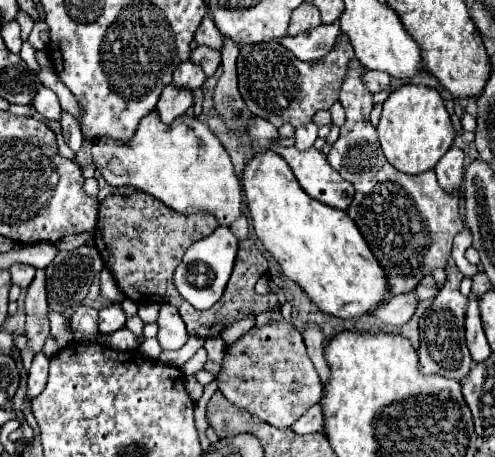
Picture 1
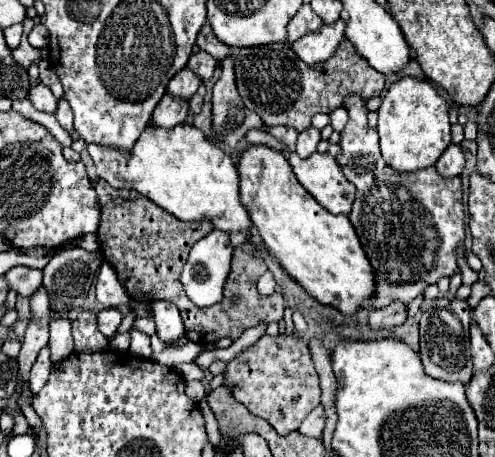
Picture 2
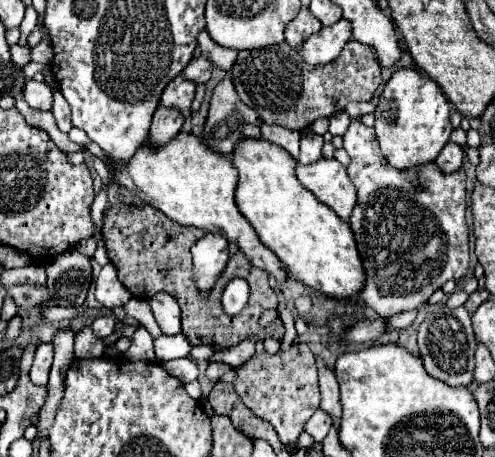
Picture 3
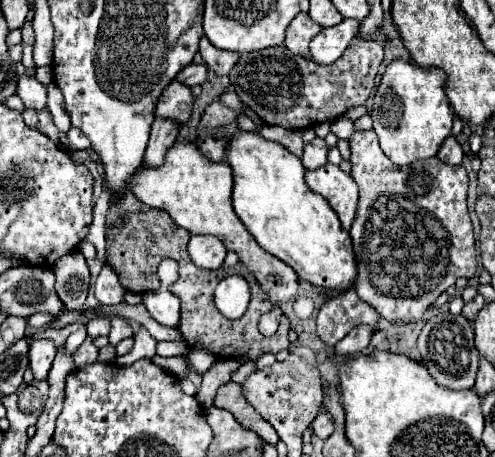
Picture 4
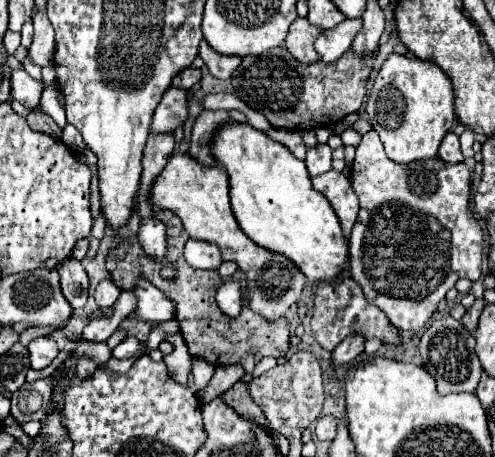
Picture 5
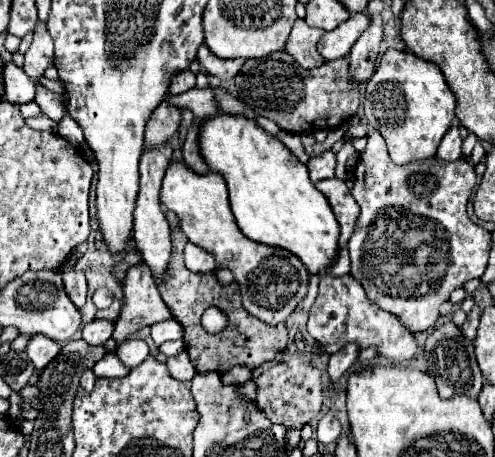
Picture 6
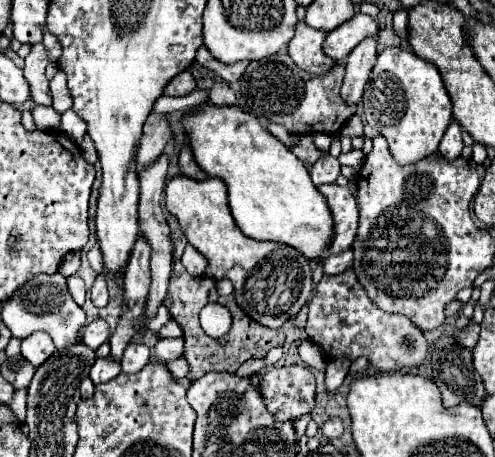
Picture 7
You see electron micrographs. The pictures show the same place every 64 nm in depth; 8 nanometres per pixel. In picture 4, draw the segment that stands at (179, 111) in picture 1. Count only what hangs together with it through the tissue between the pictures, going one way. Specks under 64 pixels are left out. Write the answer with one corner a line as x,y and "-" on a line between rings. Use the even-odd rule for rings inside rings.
156,118
152,124
152,132
150,132
150,140
148,140
146,156
144,156
144,166
160,168
160,162
164,162
168,148
174,146
176,136
178,136
178,126
174,122

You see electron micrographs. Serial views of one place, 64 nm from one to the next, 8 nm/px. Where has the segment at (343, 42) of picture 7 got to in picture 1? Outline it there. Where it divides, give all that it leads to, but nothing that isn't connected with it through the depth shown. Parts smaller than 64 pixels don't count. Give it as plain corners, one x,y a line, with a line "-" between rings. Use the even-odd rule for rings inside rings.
340,22
320,24
318,28
302,32
298,36
284,36
280,44
286,46
296,58
304,62
316,62
334,48
338,34
340,34

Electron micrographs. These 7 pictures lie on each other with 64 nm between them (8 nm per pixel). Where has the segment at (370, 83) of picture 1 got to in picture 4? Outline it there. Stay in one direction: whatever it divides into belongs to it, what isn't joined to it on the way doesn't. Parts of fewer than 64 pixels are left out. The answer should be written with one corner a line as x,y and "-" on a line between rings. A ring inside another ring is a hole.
202,36
200,54
208,70
212,70
216,76
230,74
230,82
238,98
266,124
304,130
322,122
334,122
350,108
366,102
374,88
374,78
384,58
384,48
378,42
354,38
334,64
324,66
312,60
296,58
286,46
274,46
252,54
242,54
236,64
236,52
218,50
208,42
206,36

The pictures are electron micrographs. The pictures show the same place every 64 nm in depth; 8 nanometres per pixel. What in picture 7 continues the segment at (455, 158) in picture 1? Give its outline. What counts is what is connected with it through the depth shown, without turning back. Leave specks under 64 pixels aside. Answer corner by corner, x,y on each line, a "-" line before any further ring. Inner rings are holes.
450,122
450,126
446,128
444,136
442,136
442,142
440,142
440,148
438,152
448,158
448,160
454,160
460,156
464,144
462,144
462,130
460,130
460,124
458,122

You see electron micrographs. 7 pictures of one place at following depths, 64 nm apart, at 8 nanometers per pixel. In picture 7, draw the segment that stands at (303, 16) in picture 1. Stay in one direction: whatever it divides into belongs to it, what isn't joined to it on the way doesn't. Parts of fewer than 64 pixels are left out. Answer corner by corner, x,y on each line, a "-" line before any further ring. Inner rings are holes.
298,22
296,34
290,40
290,48
288,48
290,58
310,74
322,76
324,72
330,72
336,66
336,62
324,54
322,50
324,38
326,32
314,30
306,22

